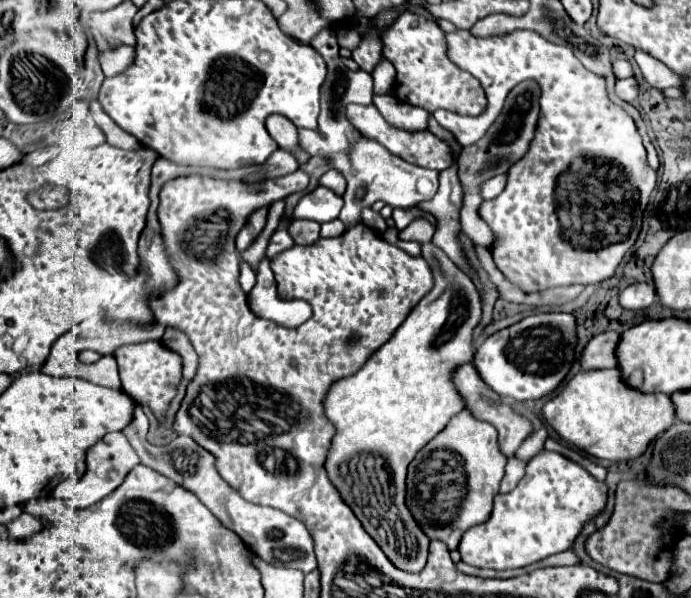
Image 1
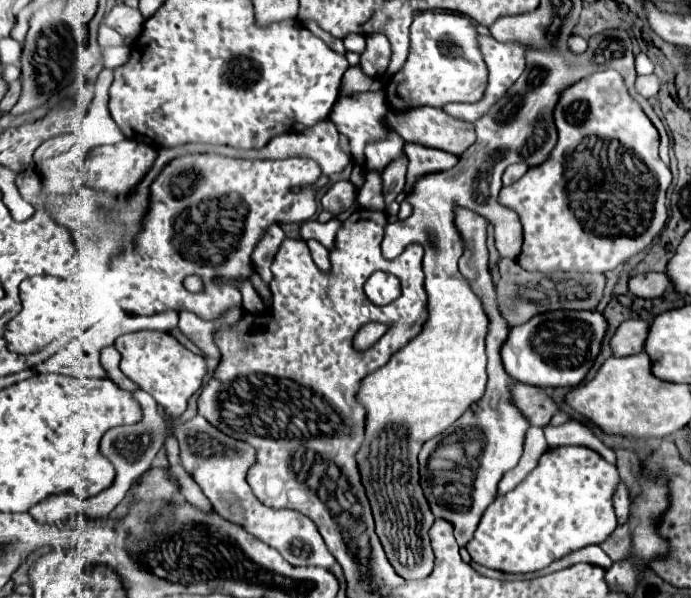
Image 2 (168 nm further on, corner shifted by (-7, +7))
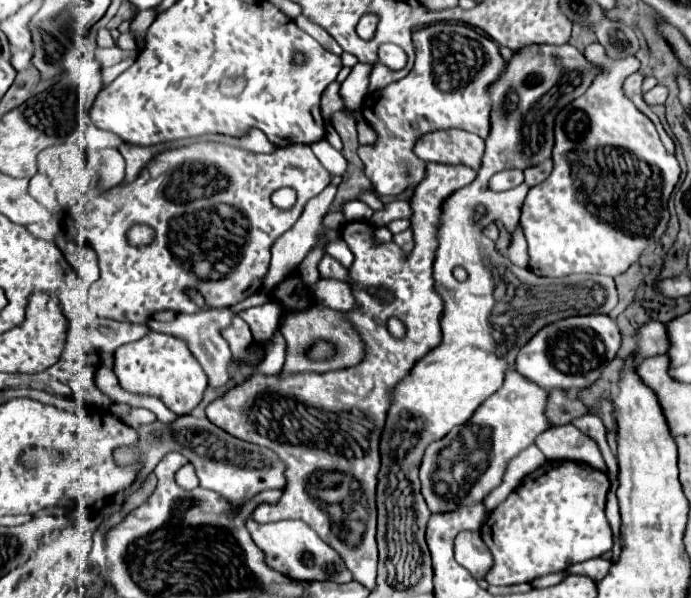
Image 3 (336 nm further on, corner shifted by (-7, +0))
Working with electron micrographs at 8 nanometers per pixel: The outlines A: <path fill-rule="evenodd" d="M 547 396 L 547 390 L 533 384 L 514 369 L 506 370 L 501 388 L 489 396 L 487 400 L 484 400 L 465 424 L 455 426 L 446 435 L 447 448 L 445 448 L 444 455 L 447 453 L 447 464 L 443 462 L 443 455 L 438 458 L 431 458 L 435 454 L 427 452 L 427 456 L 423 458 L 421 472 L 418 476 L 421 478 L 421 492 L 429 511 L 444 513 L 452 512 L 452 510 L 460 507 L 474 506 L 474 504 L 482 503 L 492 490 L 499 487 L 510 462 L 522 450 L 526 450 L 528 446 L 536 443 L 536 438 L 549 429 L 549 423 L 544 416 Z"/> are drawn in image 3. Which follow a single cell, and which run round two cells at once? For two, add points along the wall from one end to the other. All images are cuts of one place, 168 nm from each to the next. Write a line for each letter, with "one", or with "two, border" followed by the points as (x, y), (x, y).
A: one

